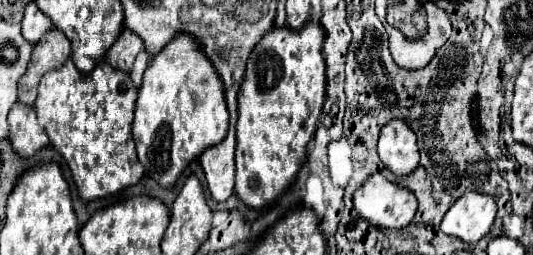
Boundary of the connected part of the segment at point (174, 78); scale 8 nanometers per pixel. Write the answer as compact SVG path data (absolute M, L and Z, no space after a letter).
M177 34L151 58L143 74L133 120L133 140L139 162L163 188L171 188L191 160L205 148L223 140L227 122L229 112L223 96L223 82L215 66L197 38L191 34Z

